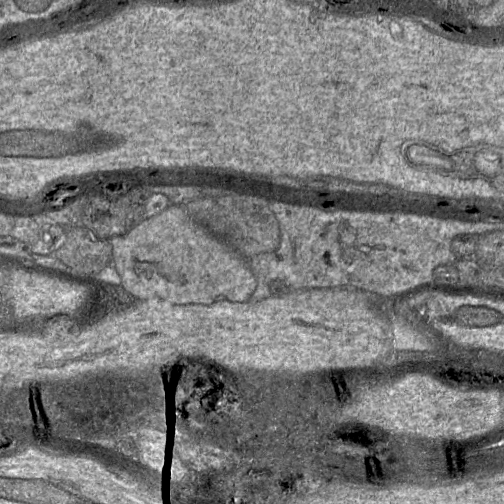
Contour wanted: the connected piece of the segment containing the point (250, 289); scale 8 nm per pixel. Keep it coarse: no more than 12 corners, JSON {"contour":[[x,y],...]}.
{"contour":[[170,204],[108,240],[136,300],[248,302],[248,260]]}

